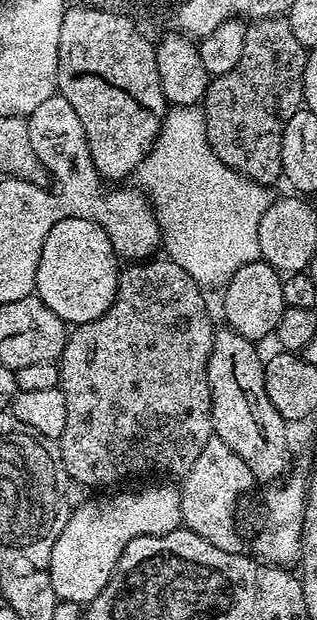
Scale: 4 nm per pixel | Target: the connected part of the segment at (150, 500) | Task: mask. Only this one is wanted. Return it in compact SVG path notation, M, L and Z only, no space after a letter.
M146 486L143 490L126 490L123 494L110 492L107 498L90 498L73 507L70 511L68 524L64 524L64 532L60 532L60 540L56 540L56 548L52 548L50 557L50 569L48 571L52 580L54 594L64 602L77 602L89 604L108 584L124 548L132 544L140 536L164 536L168 532L179 529L182 526L182 499L181 489L174 486Z

